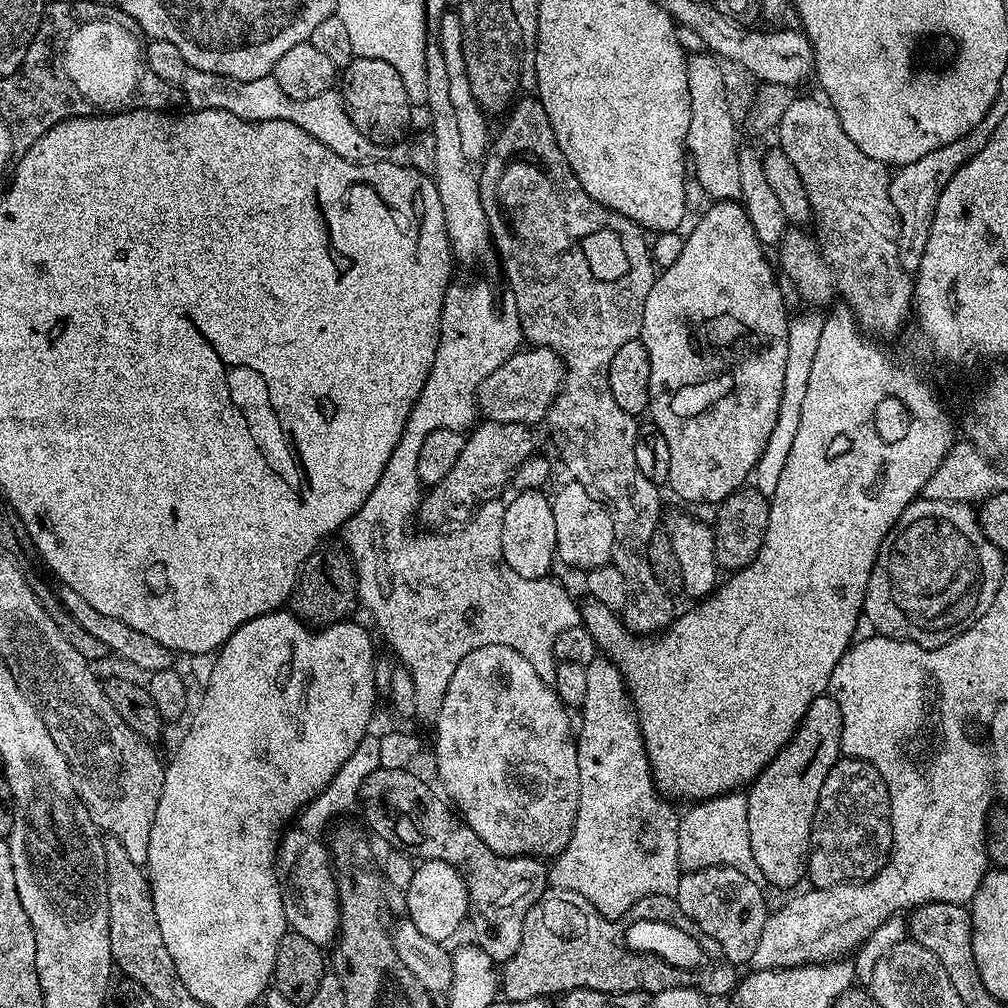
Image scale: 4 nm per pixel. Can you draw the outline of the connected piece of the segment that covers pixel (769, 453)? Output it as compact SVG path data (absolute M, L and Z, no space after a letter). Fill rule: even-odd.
M808 310L801 316L793 315L788 322L788 349L786 350L786 379L782 382L782 402L778 406L778 422L770 432L770 442L762 458L758 458L754 473L754 487L762 495L771 498L778 486L778 478L786 467L786 457L790 454L790 445L798 435L798 418L802 415L802 402L806 399L806 385L810 379L810 365L814 363L814 354L818 350L818 337L822 334L824 316L819 311Z

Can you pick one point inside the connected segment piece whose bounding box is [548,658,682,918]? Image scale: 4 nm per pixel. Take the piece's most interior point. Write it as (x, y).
(624, 848)

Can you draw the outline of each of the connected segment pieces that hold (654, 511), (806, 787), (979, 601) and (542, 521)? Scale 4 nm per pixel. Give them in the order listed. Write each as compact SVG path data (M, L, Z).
M532 94L524 97L525 100L517 99L511 105L508 125L497 136L495 133L482 161L484 169L479 169L482 210L486 210L495 251L500 251L500 260L504 263L504 276L512 291L511 303L520 319L523 339L537 348L554 350L564 364L564 384L548 411L546 424L552 427L556 452L565 470L572 475L569 477L586 486L586 494L603 504L612 519L616 544L612 548L611 563L616 565L618 574L622 574L628 591L623 622L631 632L659 634L671 626L678 615L673 593L667 592L662 582L654 578L648 561L648 539L658 530L656 523L660 520L661 489L650 482L650 478L638 470L638 462L634 462L638 420L614 402L608 377L610 361L617 350L626 342L640 339L646 298L650 298L658 269L652 262L649 241L644 241L645 229L594 202L590 194L582 190L582 182L578 182L570 162L566 162L566 154L562 154L554 138L542 102Z
M825 694L814 698L802 718L802 722L796 727L796 733L792 736L792 741L782 749L773 760L762 770L762 774L757 780L752 781L747 789L748 798L748 821L750 822L750 850L754 850L754 862L758 862L758 870L765 881L769 880L776 888L792 888L801 879L805 879L808 870L808 847L812 844L812 823L814 822L814 810L818 806L818 798L822 794L822 782L826 782L826 774L835 766L836 761L841 759L840 739L842 738L842 710L838 710L838 702L830 694Z
M917 498L902 510L902 518L898 518L878 550L874 570L866 586L863 615L870 618L881 636L909 640L923 648L940 648L958 638L970 626L979 624L982 614L992 608L1002 578L1006 575L1004 560L1005 553L984 537L977 509L971 503Z
M517 491L512 501L504 504L502 518L502 554L506 566L527 580L537 582L552 568L552 560L557 559L556 531L554 530L554 510L551 499L544 492Z

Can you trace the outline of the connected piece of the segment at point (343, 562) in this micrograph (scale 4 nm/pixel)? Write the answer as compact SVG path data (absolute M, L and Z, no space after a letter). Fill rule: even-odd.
M321 546L312 557L300 567L300 577L292 587L290 611L309 626L327 626L347 621L348 616L358 608L356 591L356 565L351 552L344 546L328 548Z

